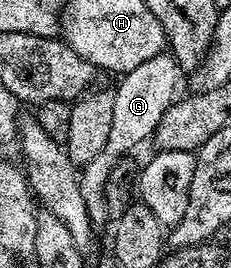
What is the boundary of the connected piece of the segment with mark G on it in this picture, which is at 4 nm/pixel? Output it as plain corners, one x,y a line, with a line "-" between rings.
163,53
140,63
138,67
125,74
119,81
119,87
115,88
113,122
110,125
109,138
106,147
99,152
96,160
88,161
79,172
80,194
86,205
89,221
95,228
109,224
106,210
106,181
117,163
124,156
129,156
142,141
148,140
155,134
162,115
167,111
164,106
164,97
175,100
177,90
176,83
180,76
180,68
171,54

